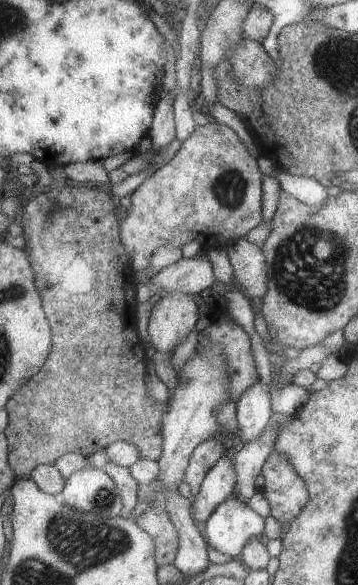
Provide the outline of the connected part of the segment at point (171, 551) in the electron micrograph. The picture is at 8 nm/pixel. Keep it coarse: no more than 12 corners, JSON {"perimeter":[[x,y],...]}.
{"perimeter":[[158,496],[136,523],[154,539],[158,568],[174,564],[180,535]]}

